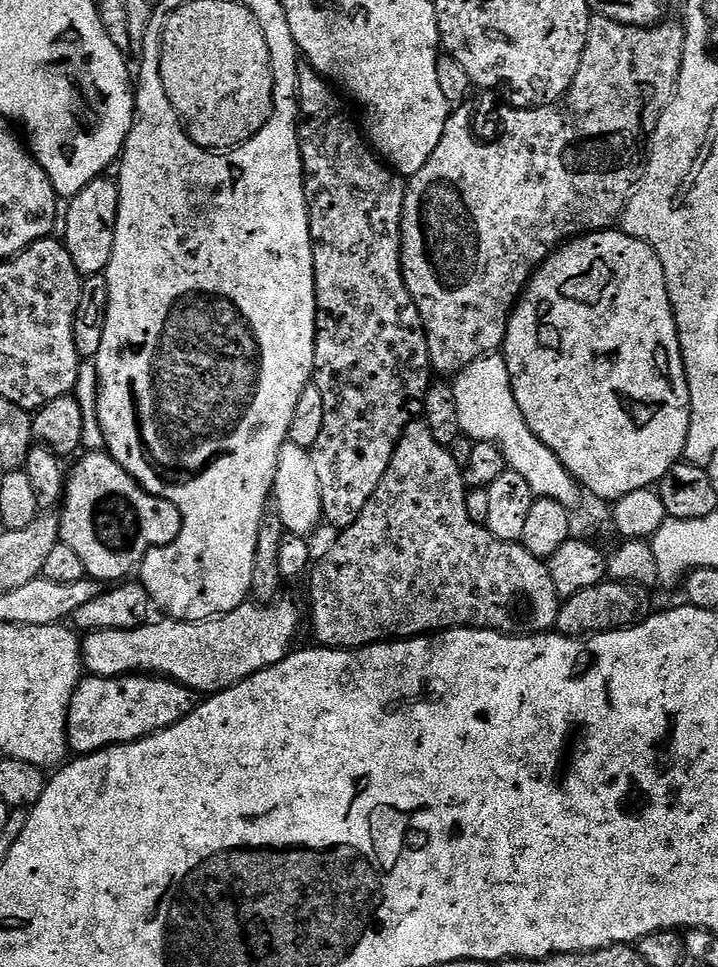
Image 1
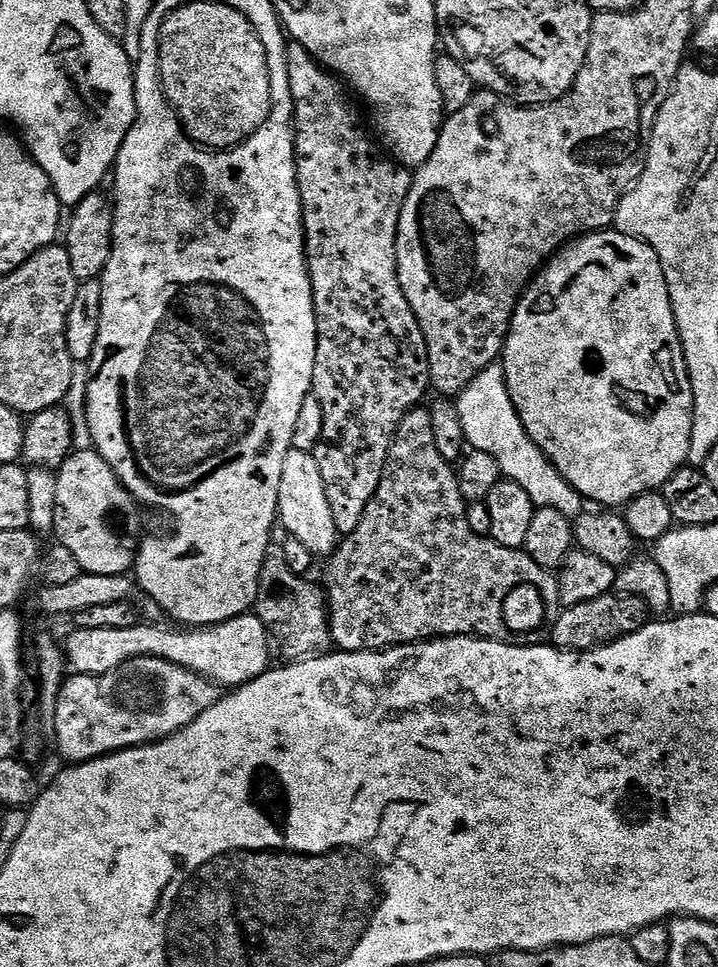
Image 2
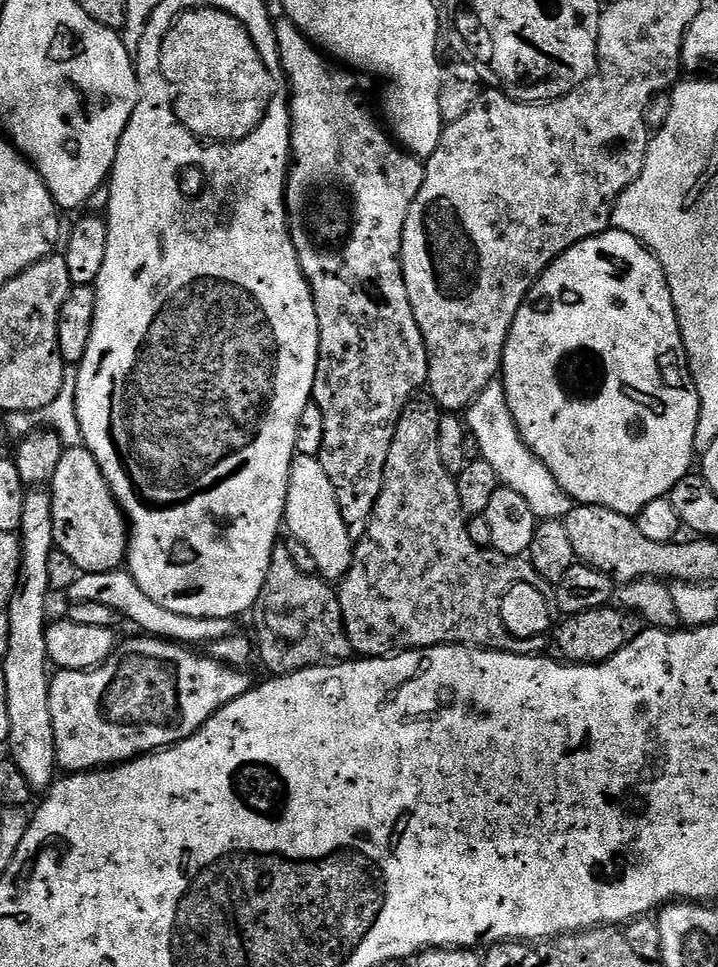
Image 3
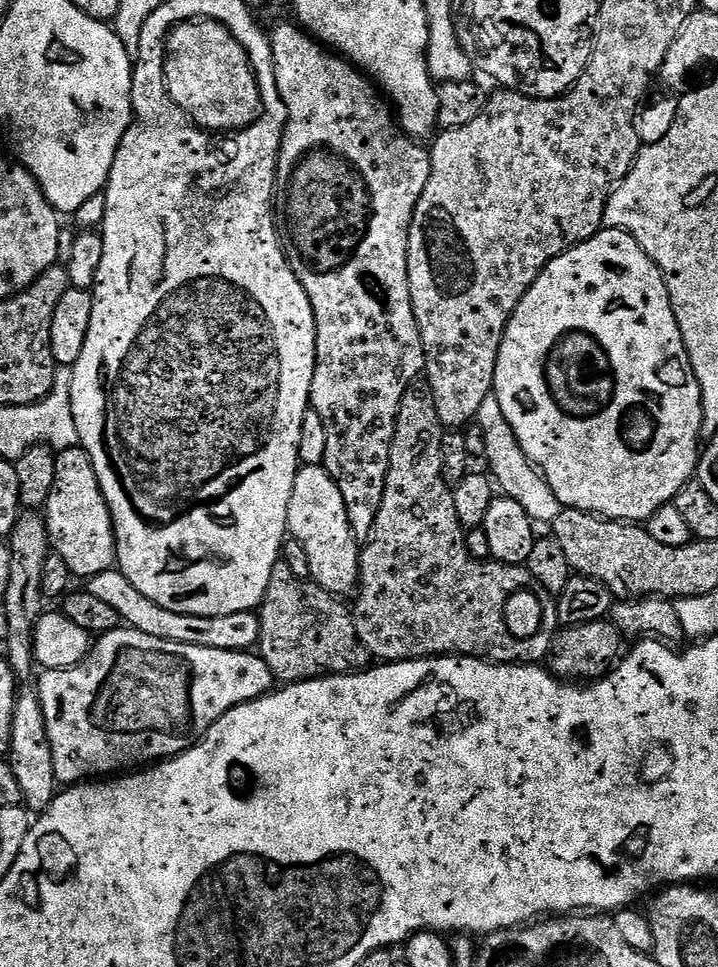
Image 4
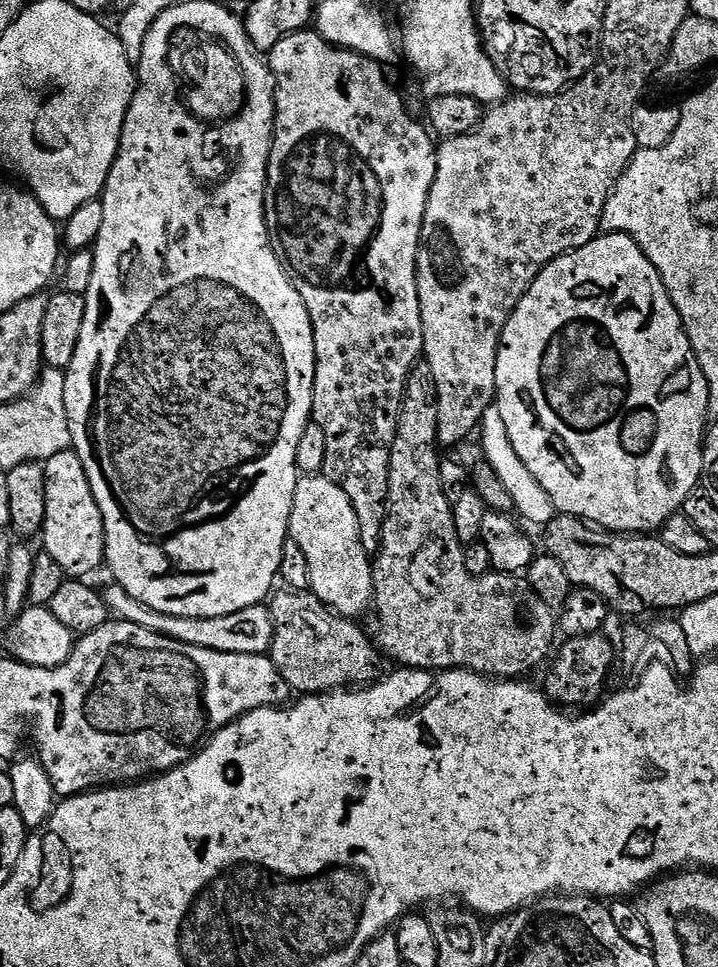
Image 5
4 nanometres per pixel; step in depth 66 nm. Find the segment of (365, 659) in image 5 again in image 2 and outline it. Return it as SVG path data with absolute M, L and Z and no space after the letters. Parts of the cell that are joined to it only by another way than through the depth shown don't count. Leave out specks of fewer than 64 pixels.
M283 543L269 544L260 575L260 593L256 595L254 615L267 624L279 655L281 652L285 656L283 659L288 662L327 656L334 648L325 589L319 583L311 584L310 581L294 574L294 570L286 566Z

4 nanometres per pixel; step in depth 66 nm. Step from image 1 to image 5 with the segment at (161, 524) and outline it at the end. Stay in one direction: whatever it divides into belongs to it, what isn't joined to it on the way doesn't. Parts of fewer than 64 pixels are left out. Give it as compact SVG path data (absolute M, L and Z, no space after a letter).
M74 450L63 452L62 454L54 454L54 458L43 461L44 473L46 474L46 482L44 489L46 490L46 518L42 529L42 537L44 536L43 551L50 554L50 558L54 558L54 562L58 562L58 566L62 566L65 577L68 578L88 578L91 572L96 572L99 568L105 567L106 561L104 551L106 550L106 534L102 526L102 510L98 510L98 502L94 502L94 490L90 490L90 478L86 478L86 470L82 466L82 458L78 458L78 454Z

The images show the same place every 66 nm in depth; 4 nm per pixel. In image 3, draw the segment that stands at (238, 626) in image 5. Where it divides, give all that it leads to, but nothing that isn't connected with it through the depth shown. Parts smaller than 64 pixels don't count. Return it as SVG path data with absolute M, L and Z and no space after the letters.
M127 570L103 572L102 574L83 573L78 578L78 582L74 582L74 586L70 586L66 596L72 604L99 602L101 606L110 606L110 610L117 612L125 621L129 620L134 627L140 628L136 630L143 635L181 646L200 646L196 644L211 646L220 640L225 640L234 632L232 620L190 618L182 614L174 614L174 610L166 610L162 606L158 606L158 602L154 602L154 598L150 598L144 593L142 586L138 586L138 582L134 582L132 573Z

